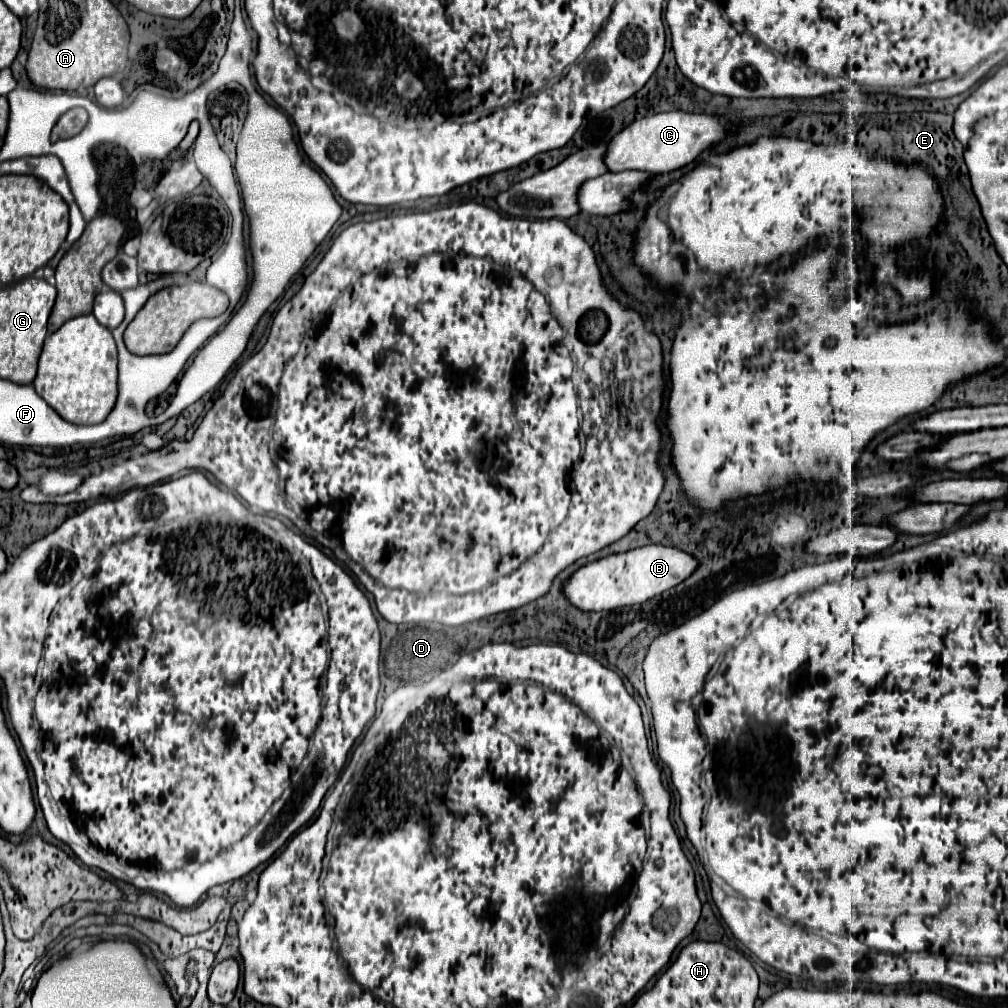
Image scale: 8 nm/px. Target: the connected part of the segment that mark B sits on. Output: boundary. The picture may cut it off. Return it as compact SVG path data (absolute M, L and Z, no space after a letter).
M646 545L628 553L608 555L600 561L580 567L564 585L564 595L572 605L582 611L602 611L624 605L636 605L686 581L698 565L700 561L686 551L664 545Z

